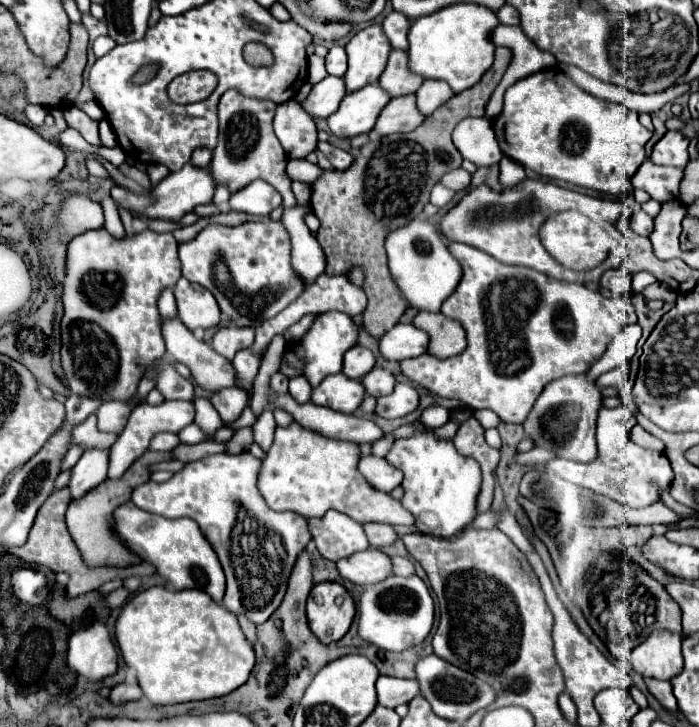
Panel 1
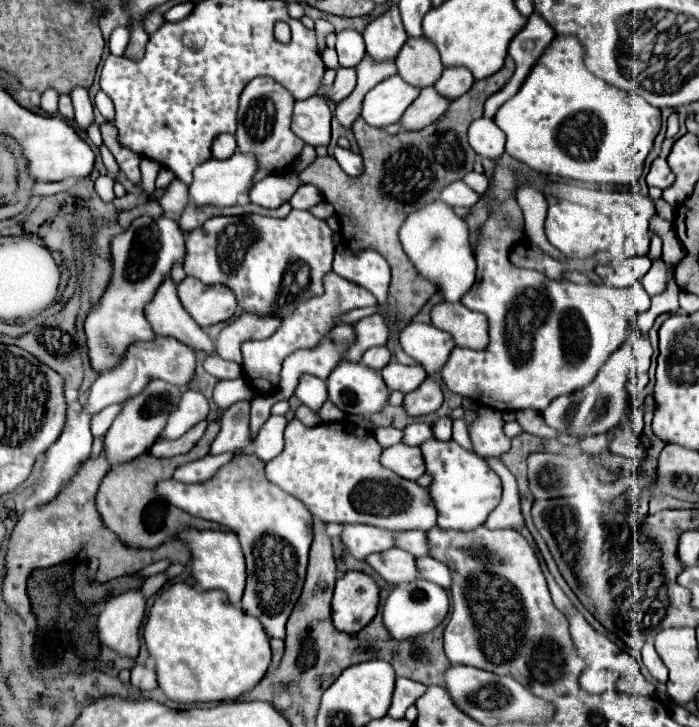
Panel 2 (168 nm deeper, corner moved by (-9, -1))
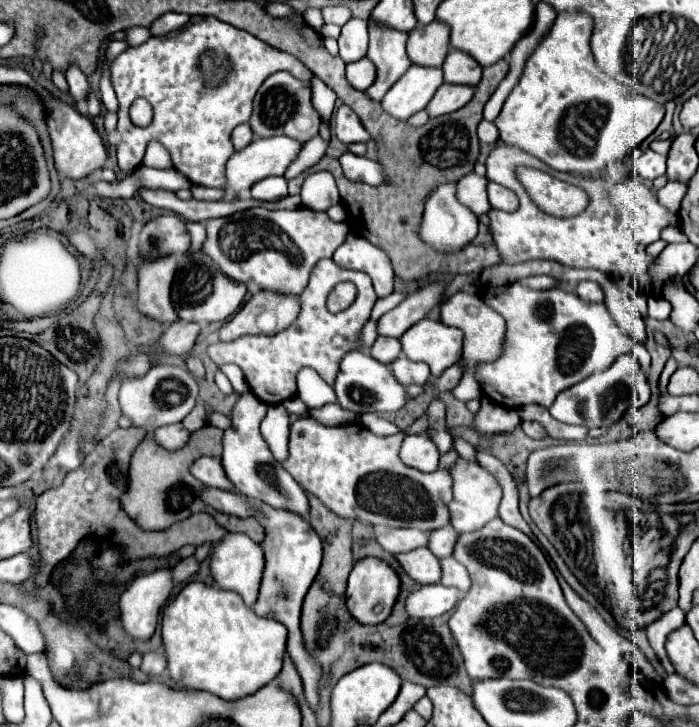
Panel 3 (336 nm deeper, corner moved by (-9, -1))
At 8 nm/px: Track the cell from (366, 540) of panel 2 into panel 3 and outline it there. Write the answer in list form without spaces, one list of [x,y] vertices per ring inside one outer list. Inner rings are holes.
[[[396,528],[390,532],[378,532],[376,540],[384,550],[400,554],[400,552],[410,552],[420,546],[426,546],[428,536],[430,536],[428,532],[420,532],[414,528]]]

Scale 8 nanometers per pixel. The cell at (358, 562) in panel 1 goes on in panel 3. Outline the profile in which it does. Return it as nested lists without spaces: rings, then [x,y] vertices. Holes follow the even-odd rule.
[[[416,548],[406,554],[396,556],[402,568],[420,584],[440,582],[440,558],[430,552],[430,548]]]

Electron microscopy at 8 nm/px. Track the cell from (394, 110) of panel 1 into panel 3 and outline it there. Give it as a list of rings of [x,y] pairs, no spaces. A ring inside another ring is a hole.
[[[442,84],[438,88],[438,92],[434,94],[434,98],[430,100],[430,104],[426,106],[426,110],[430,112],[430,116],[442,116],[442,114],[450,114],[460,110],[464,104],[468,104],[468,100],[472,100],[476,86],[456,86],[456,84]]]

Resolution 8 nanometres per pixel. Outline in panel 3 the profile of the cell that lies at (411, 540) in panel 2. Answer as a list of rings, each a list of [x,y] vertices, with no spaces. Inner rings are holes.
[[[452,526],[450,528],[438,528],[438,530],[430,532],[430,544],[428,544],[428,548],[432,552],[436,552],[438,558],[452,556],[454,546],[456,546],[456,536],[460,536],[460,532],[456,532]]]

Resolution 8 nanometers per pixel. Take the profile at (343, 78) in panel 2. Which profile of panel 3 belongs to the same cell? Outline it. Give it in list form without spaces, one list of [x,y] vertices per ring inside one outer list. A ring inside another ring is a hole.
[[[362,58],[346,66],[346,78],[356,90],[366,90],[376,80],[376,66],[372,64],[372,60]]]

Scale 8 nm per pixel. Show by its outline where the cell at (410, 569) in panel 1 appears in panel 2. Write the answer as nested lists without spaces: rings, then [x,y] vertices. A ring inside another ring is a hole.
[[[426,556],[426,558],[418,558],[416,560],[416,568],[418,568],[418,576],[428,580],[428,582],[434,582],[442,588],[450,588],[450,570],[446,564]]]

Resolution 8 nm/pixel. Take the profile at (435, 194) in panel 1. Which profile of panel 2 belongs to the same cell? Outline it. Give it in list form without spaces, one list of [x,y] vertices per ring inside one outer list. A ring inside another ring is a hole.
[[[462,180],[448,184],[448,186],[444,188],[442,196],[440,196],[440,200],[446,202],[448,206],[466,206],[466,208],[472,206],[478,198],[480,198],[480,196],[478,196],[476,192],[472,192]]]

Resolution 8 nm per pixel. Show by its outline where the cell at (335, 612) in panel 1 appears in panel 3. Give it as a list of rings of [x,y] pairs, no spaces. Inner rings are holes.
[[[370,556],[354,564],[354,570],[350,572],[348,578],[346,596],[348,596],[348,610],[360,624],[382,624],[390,616],[398,594],[400,594],[400,578],[388,562]]]

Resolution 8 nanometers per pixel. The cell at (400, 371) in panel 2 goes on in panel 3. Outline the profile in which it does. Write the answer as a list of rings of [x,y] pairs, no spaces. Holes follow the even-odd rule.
[[[406,356],[396,358],[390,366],[392,366],[394,376],[404,386],[410,386],[410,384],[426,384],[428,378],[430,378],[430,368],[424,362],[412,362]]]

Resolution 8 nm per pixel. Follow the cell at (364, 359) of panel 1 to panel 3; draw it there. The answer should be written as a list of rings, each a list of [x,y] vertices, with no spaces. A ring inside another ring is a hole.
[[[378,336],[378,340],[374,342],[374,346],[370,348],[370,354],[376,356],[376,360],[390,364],[394,362],[402,352],[402,344],[398,338],[386,338],[386,336]]]

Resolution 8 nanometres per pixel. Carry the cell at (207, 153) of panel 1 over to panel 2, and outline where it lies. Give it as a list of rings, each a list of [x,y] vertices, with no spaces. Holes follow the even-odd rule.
[[[220,134],[214,144],[212,144],[212,158],[218,158],[218,160],[226,160],[228,156],[232,156],[236,150],[236,140],[232,134]]]

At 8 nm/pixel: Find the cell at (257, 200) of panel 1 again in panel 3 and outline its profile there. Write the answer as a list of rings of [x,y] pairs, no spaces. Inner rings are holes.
[[[268,176],[252,186],[254,200],[280,200],[284,196],[288,196],[288,188],[286,188],[286,180],[280,176]]]

